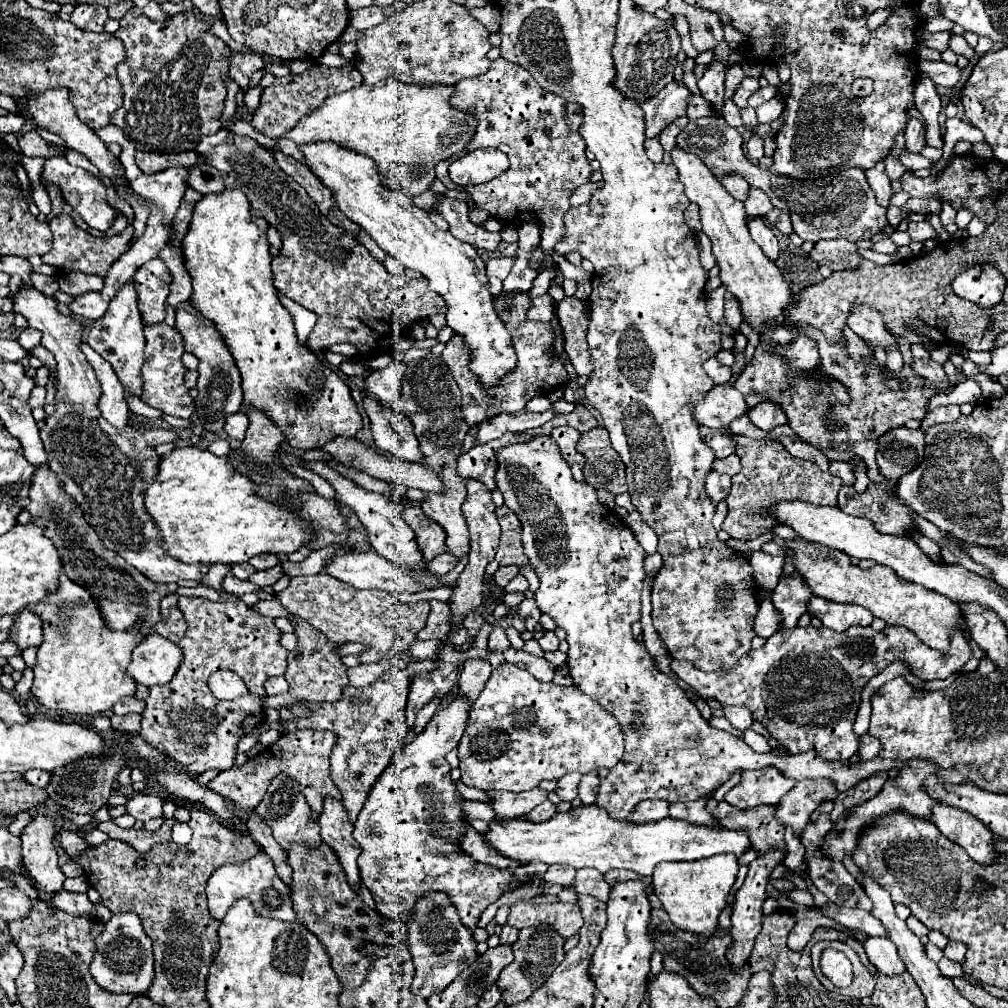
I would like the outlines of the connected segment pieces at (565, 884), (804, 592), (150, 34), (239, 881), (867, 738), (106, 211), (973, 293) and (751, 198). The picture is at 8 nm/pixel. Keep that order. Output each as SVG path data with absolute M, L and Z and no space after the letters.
M550 866L544 874L544 882L552 882L552 884L562 886L564 890L576 892L574 876L576 876L576 870L570 868L570 866Z
M788 574L786 578L780 578L772 602L782 614L782 626L794 628L798 618L808 612L808 600L812 598L812 588L800 578L800 574Z
M130 8L120 20L120 30L114 32L126 46L126 60L116 66L124 88L124 104L112 116L112 124L120 126L136 150L144 152L184 152L196 150L200 136L214 134L222 128L220 116L224 110L226 86L222 76L228 74L230 50L226 42L208 32L208 24L194 18L192 12L174 14L170 22L152 22L140 10Z
M258 852L254 858L250 858L248 862L240 862L240 864L228 864L228 866L220 866L208 880L206 884L206 896L208 896L208 908L210 914L218 920L222 920L226 916L226 912L232 908L232 904L238 898L250 898L250 902L254 904L256 912L260 912L260 916L266 918L276 918L276 920L288 920L294 922L296 914L292 910L292 902L290 902L290 890L288 886L278 878L276 870L274 870L274 862L270 860L270 856L266 856L264 852Z
M870 734L860 736L860 748L858 748L858 754L860 754L862 760L876 758L878 752L880 752L880 742L876 742L876 738L872 738Z
M50 158L50 160L46 160L44 172L42 172L42 184L44 184L44 180L50 180L50 182L58 184L60 190L62 190L64 200L66 200L66 202L84 218L84 222L86 222L90 228L94 228L94 230L106 232L106 230L114 224L114 220L118 218L118 214L120 214L116 208L112 208L112 206L106 202L106 186L104 186L104 182L102 182L100 178L92 176L92 174L90 174L88 170L84 170L84 168L70 166L70 164L66 162L66 158Z
M992 266L968 268L952 282L954 294L966 300L974 300L984 308L992 308L1002 300L1004 286L1006 286L1006 280Z
M750 186L750 190L748 190L748 198L744 200L744 208L746 208L746 212L748 214L752 214L752 216L764 216L764 214L768 214L770 210L772 210L772 204L770 204L770 198L760 190L760 188L754 188L754 186Z

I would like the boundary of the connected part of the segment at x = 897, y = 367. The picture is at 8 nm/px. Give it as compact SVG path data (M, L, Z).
M894 346L894 348L888 348L888 350L886 350L886 354L888 354L888 360L886 360L886 368L888 368L890 372L894 372L894 374L900 374L900 370L902 370L902 366L904 366L900 350Z

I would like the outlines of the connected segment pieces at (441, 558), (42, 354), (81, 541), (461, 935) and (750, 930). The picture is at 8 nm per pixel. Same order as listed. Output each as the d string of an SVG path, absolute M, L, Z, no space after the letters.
M442 552L442 554L438 554L432 562L428 562L428 568L430 568L430 572L444 576L444 574L448 574L456 564L458 564L458 558L452 558L452 554Z
M36 346L32 352L32 356L36 356L42 364L46 364L50 368L50 374L56 374L56 366L54 366L54 356L44 348L44 346Z
M46 466L36 468L30 488L28 510L32 514L32 522L46 528L46 536L52 538L54 546L58 548L64 562L64 574L90 590L90 594L98 600L100 610L108 620L108 626L114 630L126 630L134 622L144 618L142 626L144 634L148 634L150 628L160 620L160 600L166 594L178 590L178 584L156 584L150 578L144 578L144 574L136 572L132 566L128 566L124 558L116 556L112 550L106 550L98 534L84 520L74 498L64 492L64 484L52 470L46 470Z
M436 892L418 898L406 926L408 926L408 948L412 954L412 962L416 966L414 982L410 986L414 994L420 994L422 998L440 994L462 970L466 970L472 962L476 962L478 942L474 940L472 930L468 930L460 922L448 894Z
M770 848L766 854L760 854L748 868L748 876L742 884L742 888L736 892L736 902L734 902L734 912L732 912L732 948L728 950L728 960L734 968L740 968L748 962L748 956L752 952L754 946L754 938L762 928L762 904L766 900L766 880L770 876L770 872L782 864L784 860L784 850L782 848Z

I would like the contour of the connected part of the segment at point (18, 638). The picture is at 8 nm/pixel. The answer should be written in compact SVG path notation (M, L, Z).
M22 610L10 628L10 640L16 642L22 650L28 646L40 646L42 642L42 620L30 610Z

